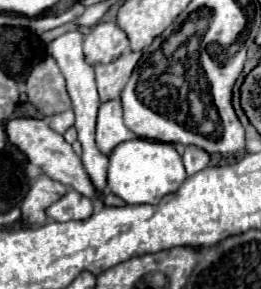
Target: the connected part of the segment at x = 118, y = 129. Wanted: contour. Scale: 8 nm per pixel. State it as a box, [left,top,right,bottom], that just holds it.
[97,100,135,156]

